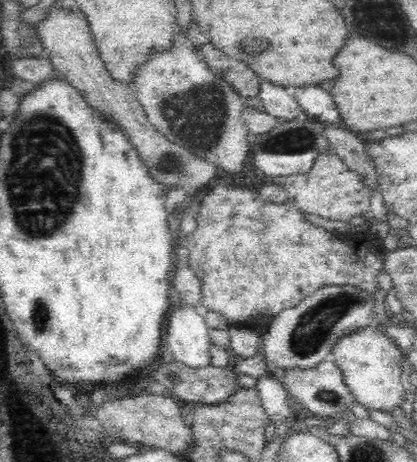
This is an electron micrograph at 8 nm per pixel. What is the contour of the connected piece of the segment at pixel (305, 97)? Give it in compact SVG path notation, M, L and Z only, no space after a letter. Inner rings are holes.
M319 85L296 87L292 95L307 118L318 120L327 126L338 125L340 115L328 91Z

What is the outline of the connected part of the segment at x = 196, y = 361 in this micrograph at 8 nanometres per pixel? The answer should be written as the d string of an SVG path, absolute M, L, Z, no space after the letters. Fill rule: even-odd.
M176 306L169 315L166 342L177 363L190 369L212 365L210 328L192 307Z

